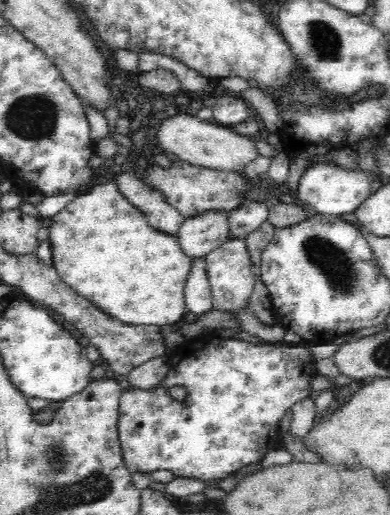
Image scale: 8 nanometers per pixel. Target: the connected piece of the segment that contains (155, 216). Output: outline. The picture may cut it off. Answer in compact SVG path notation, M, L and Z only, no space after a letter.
M126 168L115 172L114 181L118 191L145 215L150 226L162 233L177 235L185 217L166 202L162 193L144 188L131 178Z

